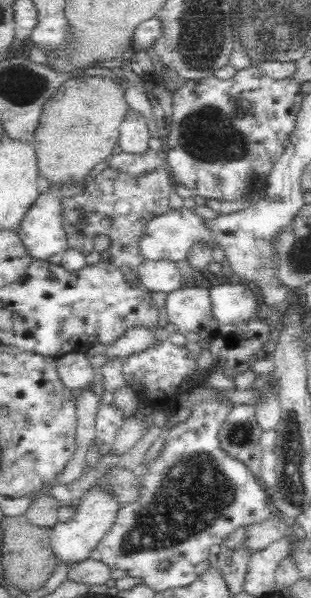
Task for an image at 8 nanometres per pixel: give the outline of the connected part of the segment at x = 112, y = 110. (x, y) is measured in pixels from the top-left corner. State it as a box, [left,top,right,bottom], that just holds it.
[34,76,128,188]

